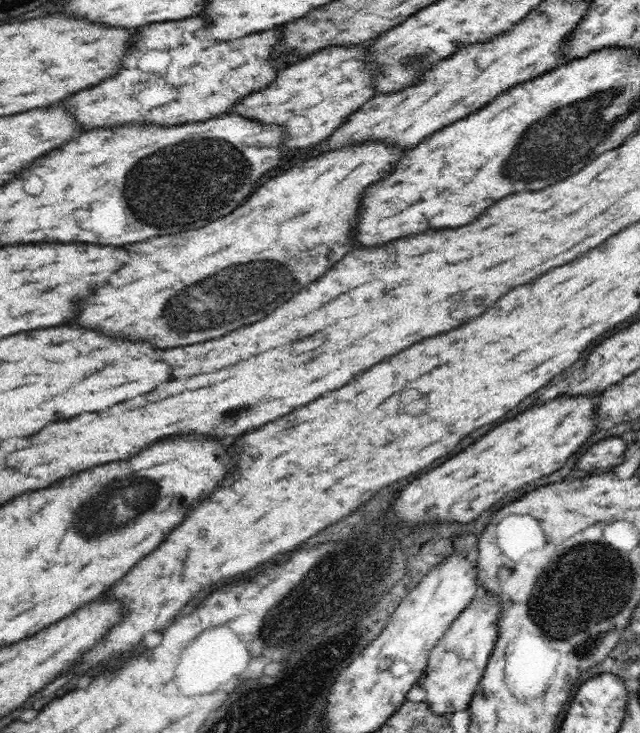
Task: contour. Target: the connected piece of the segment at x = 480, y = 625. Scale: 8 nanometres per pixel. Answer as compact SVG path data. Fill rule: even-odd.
M486 592L480 602L472 598L432 649L417 685L425 690L425 702L434 714L452 716L469 708L498 640L501 610L500 599L491 592Z

